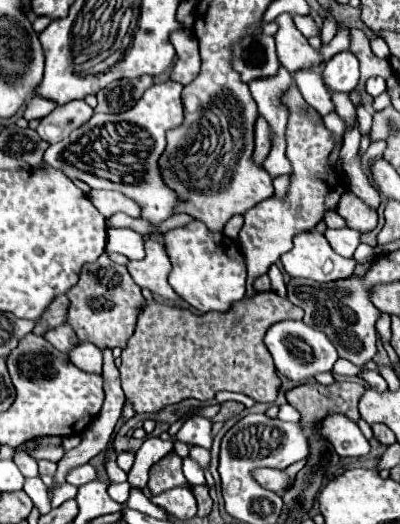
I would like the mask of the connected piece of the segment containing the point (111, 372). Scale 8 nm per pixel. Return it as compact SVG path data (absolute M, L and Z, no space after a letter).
M104 349L102 353L102 376L104 376L104 392L106 392L106 402L104 402L104 406L102 406L102 410L100 410L98 418L96 418L96 420L92 422L92 426L90 426L90 428L82 434L82 442L80 442L76 448L72 448L70 452L66 452L66 454L64 454L64 458L58 462L58 472L56 472L56 480L58 480L58 482L64 482L64 478L66 478L66 474L68 474L68 470L70 470L70 468L90 462L96 454L100 454L100 452L108 446L110 436L112 436L112 432L114 432L114 428L116 428L116 422L118 422L118 418L120 418L122 406L124 406L124 400L126 400L126 398L124 398L124 394L122 394L122 386L120 386L120 372L118 372L116 364L114 364L112 350Z

